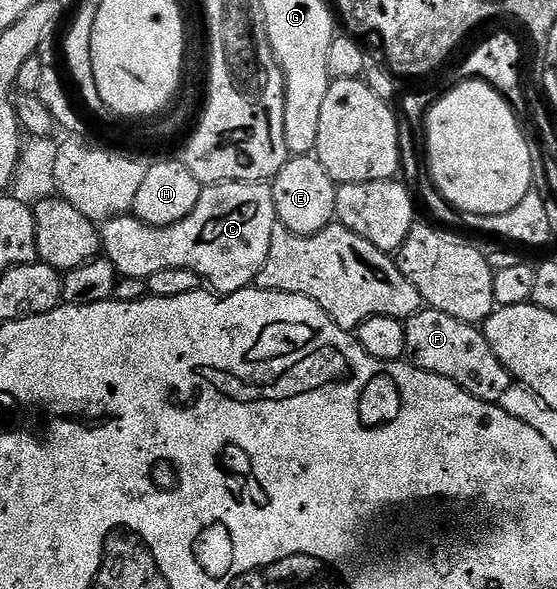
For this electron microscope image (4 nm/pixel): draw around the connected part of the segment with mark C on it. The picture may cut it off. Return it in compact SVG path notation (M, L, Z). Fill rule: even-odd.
M267 182L221 183L209 186L192 213L174 226L150 227L132 215L111 219L102 229L102 249L123 278L144 281L166 271L186 270L204 277L215 294L226 296L257 282L277 225L272 188Z

